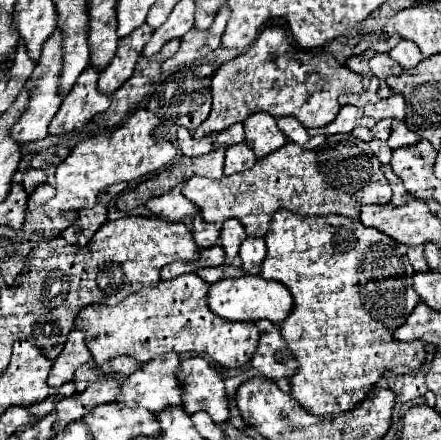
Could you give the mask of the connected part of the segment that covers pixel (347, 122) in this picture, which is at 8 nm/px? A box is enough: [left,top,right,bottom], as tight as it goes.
[311,106,363,136]

